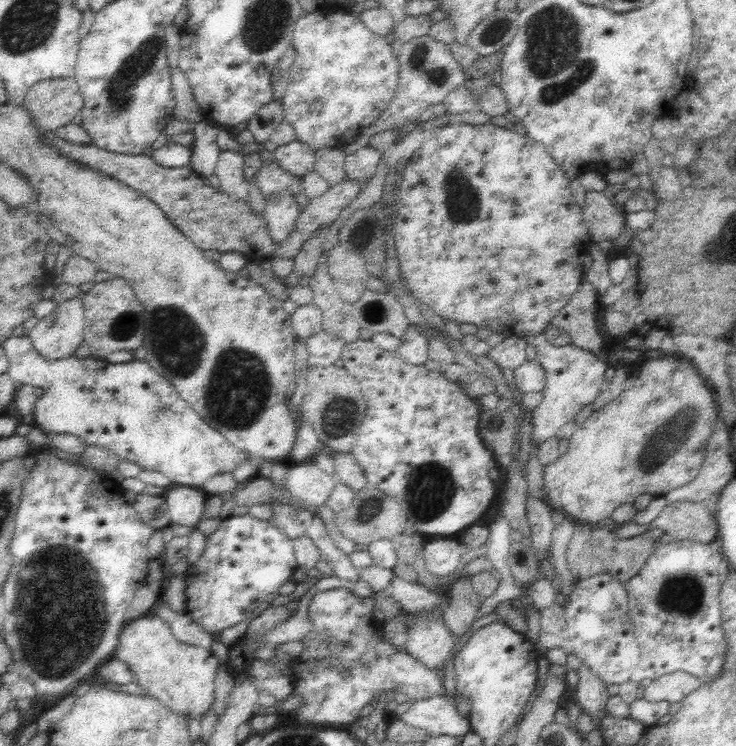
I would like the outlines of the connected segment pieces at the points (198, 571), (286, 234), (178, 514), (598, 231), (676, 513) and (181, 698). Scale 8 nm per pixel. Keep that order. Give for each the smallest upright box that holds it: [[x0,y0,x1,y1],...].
[[186,512,297,635],[265,193,300,243],[162,485,208,528],[582,190,625,241],[650,501,716,544],[114,614,219,720]]

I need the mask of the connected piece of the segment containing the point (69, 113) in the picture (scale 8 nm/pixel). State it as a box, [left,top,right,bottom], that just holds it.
[23,77,84,133]

